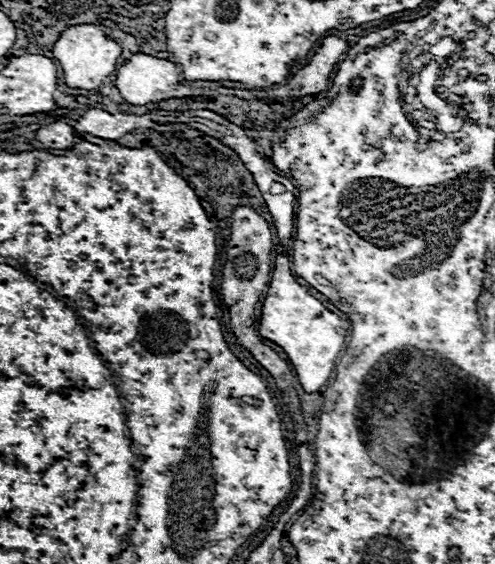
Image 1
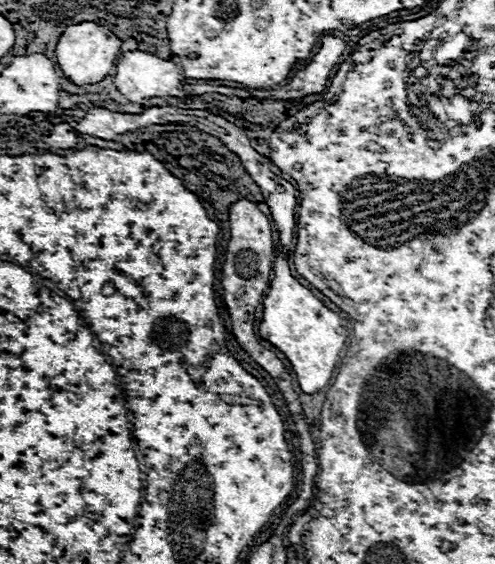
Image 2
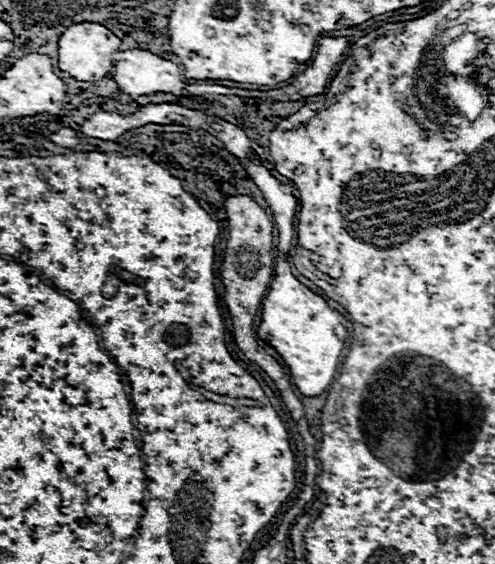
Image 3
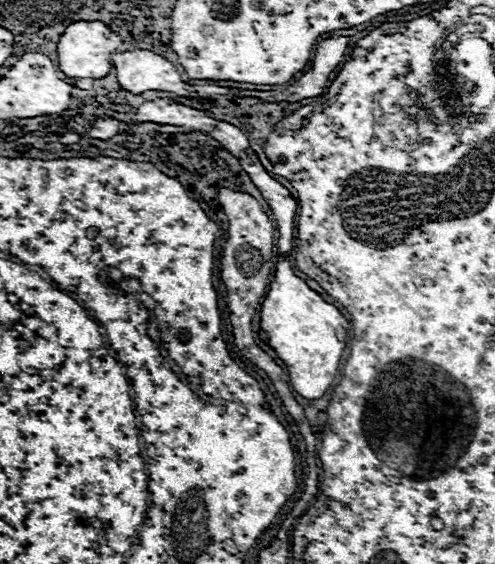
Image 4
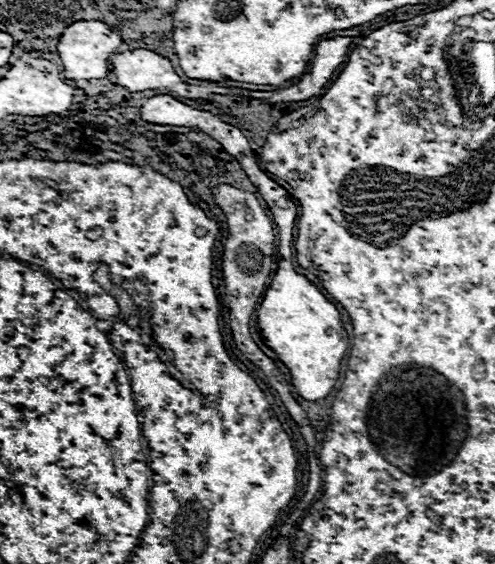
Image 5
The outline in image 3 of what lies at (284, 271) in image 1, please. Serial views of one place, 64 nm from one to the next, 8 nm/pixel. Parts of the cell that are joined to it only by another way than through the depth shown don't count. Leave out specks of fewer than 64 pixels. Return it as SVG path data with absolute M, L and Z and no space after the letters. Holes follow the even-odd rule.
M276 260L274 278L262 302L262 324L258 336L284 358L296 388L304 396L318 396L332 384L344 348L344 342L336 336L334 328L342 322L346 322L342 314L332 310L320 296L292 276L286 260Z

